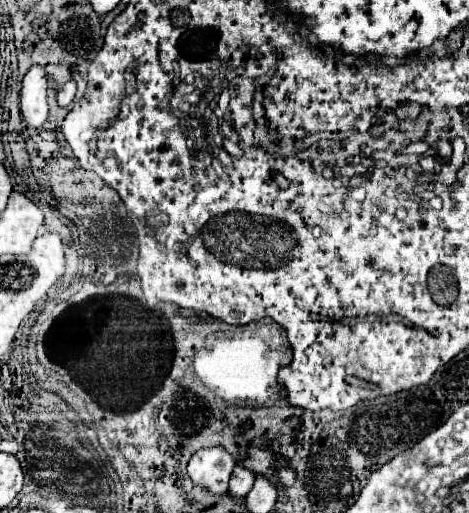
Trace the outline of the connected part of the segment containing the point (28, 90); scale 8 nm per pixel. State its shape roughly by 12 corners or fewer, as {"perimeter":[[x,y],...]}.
{"perimeter":[[33,65],[21,87],[23,119],[47,121],[47,75]]}

